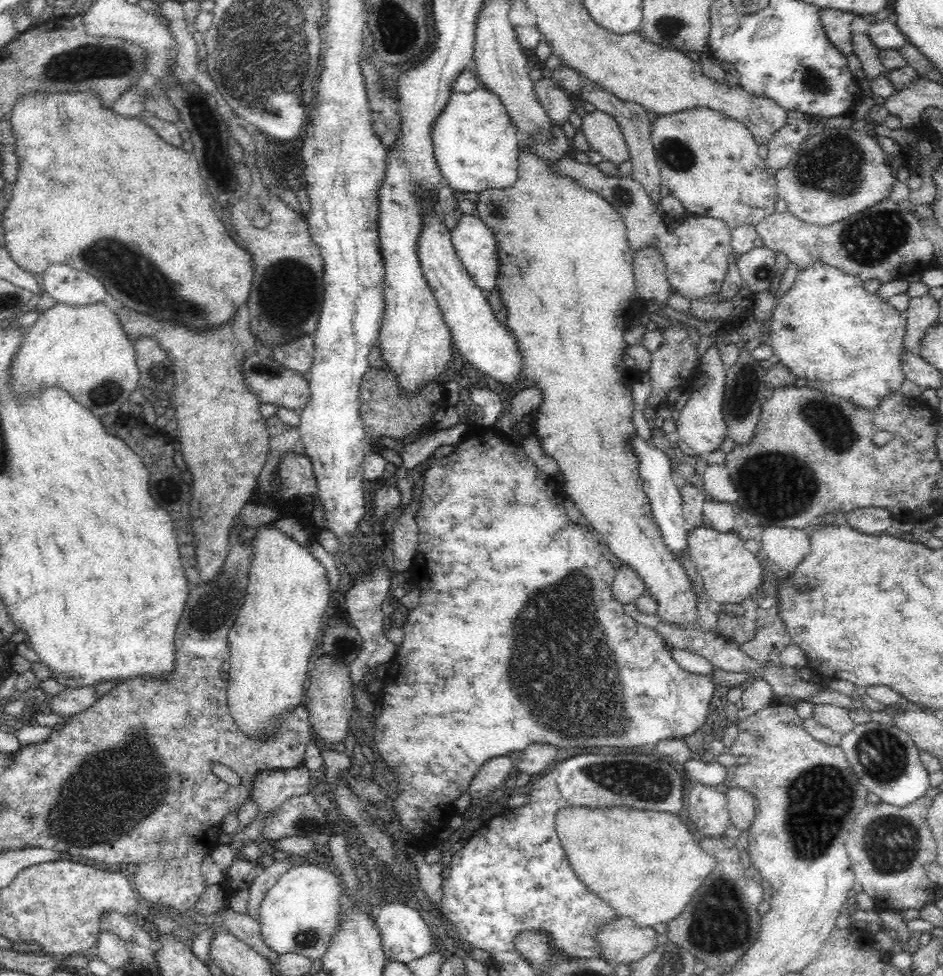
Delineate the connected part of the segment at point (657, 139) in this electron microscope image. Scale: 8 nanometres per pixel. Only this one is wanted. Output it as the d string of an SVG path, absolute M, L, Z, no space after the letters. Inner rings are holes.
M690 108L684 112L678 112L672 115L659 116L654 122L651 129L651 142L656 154L656 161L659 168L660 182L669 188L669 194L675 196L681 203L688 214L697 216L708 216L709 218L722 220L731 230L740 228L740 226L754 226L766 217L776 213L776 202L780 201L779 192L774 175L770 174L770 166L768 160L764 160L759 156L758 144L753 140L752 133L748 128L739 121L733 120L730 116L724 115L716 110L708 108Z

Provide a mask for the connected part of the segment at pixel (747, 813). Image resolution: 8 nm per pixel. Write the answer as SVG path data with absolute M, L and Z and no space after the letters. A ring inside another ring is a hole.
M729 788L724 791L727 795L732 832L738 834L748 831L749 834L749 828L756 816L754 797L743 788Z

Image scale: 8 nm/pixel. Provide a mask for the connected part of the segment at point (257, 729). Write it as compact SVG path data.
M264 526L255 535L245 602L228 636L230 669L226 682L227 708L251 738L268 737L277 717L304 705L304 682L331 595L326 570L306 548L274 528Z

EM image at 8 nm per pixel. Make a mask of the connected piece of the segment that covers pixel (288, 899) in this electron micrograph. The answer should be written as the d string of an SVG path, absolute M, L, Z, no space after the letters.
M306 860L284 872L260 904L260 930L266 946L278 954L300 953L316 960L329 947L345 887L322 862Z

